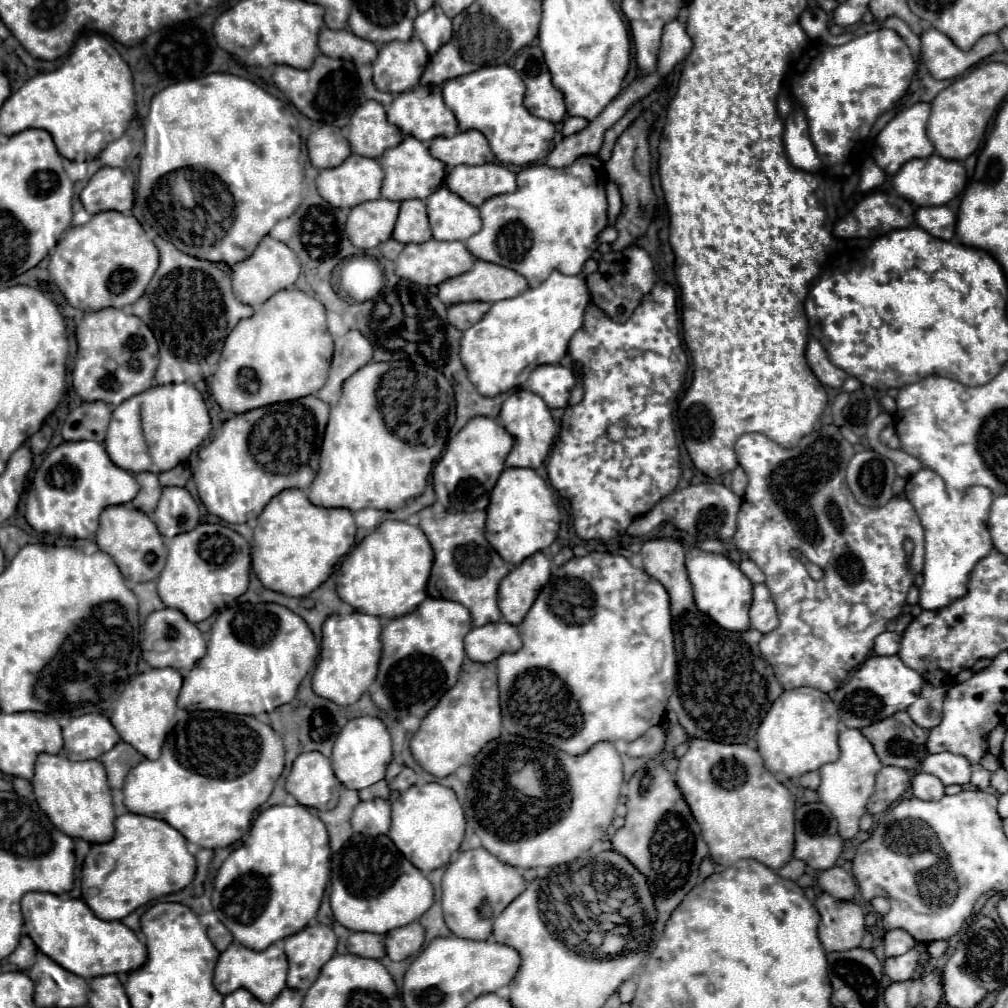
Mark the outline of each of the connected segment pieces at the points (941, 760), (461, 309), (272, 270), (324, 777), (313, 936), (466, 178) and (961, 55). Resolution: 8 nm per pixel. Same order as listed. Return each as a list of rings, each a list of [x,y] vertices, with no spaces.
[[[941,752],[941,754],[929,754],[921,762],[921,770],[927,774],[937,776],[945,786],[949,784],[969,784],[971,776],[971,764],[957,754]]]
[[[487,302],[453,304],[447,310],[449,324],[453,324],[457,330],[465,332],[465,328],[471,328],[473,324],[477,324],[477,320],[481,320],[481,316],[485,316],[485,312],[489,312],[489,308],[491,308],[491,304],[487,304]]]
[[[265,236],[259,242],[257,250],[247,260],[233,266],[233,292],[239,302],[249,304],[249,306],[261,306],[275,292],[293,286],[295,280],[299,278],[299,270],[301,266],[299,266],[297,254],[287,244],[271,236]]]
[[[321,752],[299,754],[293,762],[293,770],[287,778],[287,792],[297,798],[299,804],[311,808],[325,808],[331,800],[337,778],[333,774],[329,758]]]
[[[309,924],[301,932],[287,936],[283,944],[289,960],[287,986],[305,992],[317,980],[323,964],[335,956],[337,936],[329,926]]]
[[[501,164],[455,166],[447,172],[445,186],[473,206],[481,206],[489,196],[515,192],[515,174]]]
[[[929,28],[921,34],[923,62],[935,80],[951,80],[999,50],[999,36],[983,36],[969,52],[959,50],[943,32]]]

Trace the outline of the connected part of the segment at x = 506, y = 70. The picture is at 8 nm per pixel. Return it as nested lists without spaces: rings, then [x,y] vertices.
[[[485,66],[477,72],[457,76],[443,84],[443,100],[457,116],[459,130],[481,130],[489,140],[495,158],[503,164],[539,164],[551,150],[555,124],[533,116],[525,104],[525,84],[511,66]]]

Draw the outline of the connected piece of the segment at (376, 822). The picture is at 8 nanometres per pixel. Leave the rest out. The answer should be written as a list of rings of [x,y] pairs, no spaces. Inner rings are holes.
[[[381,798],[359,802],[357,808],[353,810],[351,826],[357,834],[381,836],[387,834],[389,824],[391,824],[391,806]]]

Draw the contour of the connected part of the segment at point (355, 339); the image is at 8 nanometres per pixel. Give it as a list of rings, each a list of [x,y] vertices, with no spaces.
[[[351,330],[345,336],[337,338],[329,378],[325,382],[325,390],[321,390],[323,392],[321,398],[333,404],[341,392],[341,384],[361,366],[369,364],[371,358],[373,358],[373,346],[361,332]]]

